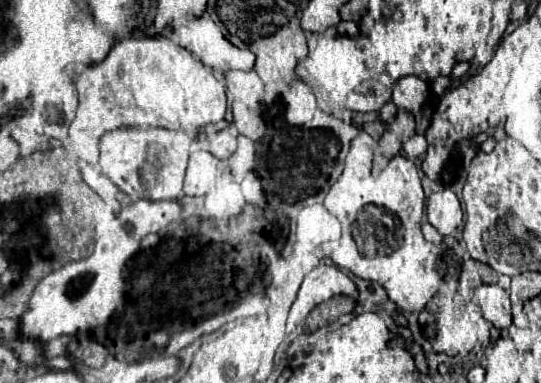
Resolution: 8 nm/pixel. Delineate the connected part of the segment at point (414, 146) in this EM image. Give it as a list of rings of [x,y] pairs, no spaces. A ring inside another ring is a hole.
[[[414,135],[414,137],[410,137],[410,139],[404,141],[402,149],[404,149],[406,157],[414,159],[414,157],[422,157],[426,153],[426,147],[428,147],[428,143],[426,143],[424,135]]]

